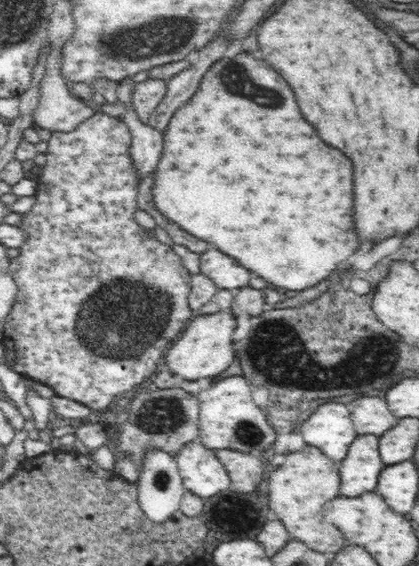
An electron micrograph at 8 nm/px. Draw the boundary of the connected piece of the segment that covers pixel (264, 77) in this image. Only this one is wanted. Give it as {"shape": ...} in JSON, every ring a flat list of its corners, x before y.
{"shape":[[246,51,234,57,222,57,206,71,199,85,199,91,171,116,168,126,163,131,163,149,153,173,152,200,154,207,174,221,183,231,191,233,193,238,215,245,225,256,229,256,248,271,253,271,265,281,269,281,271,287,301,291,329,277,337,269,337,265,345,261,349,255,353,255,359,247,359,241,355,241,355,227,351,225,351,201,353,201,351,161,347,161,347,157,337,149,323,145,319,135,313,133,311,125,303,121,289,85,283,81,283,77,279,77,277,71,271,69,271,65,259,59,261,55]]}

